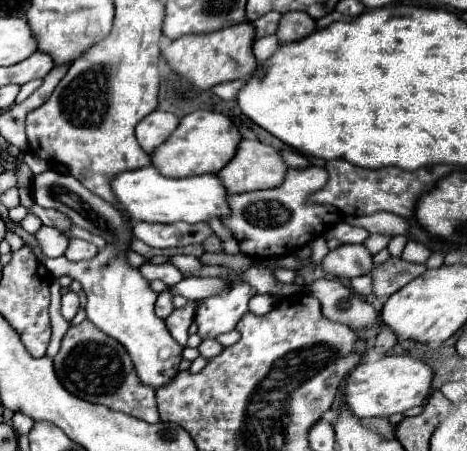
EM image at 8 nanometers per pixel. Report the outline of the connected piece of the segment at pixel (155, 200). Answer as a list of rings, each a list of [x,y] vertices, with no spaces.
[[[151,164],[139,170],[123,172],[121,176],[113,178],[111,188],[121,204],[121,208],[131,216],[135,222],[161,222],[161,224],[173,224],[173,222],[209,222],[211,218],[227,218],[231,208],[227,204],[227,190],[217,174],[205,174],[205,176],[187,176],[187,178],[167,178],[159,174],[159,170]]]

